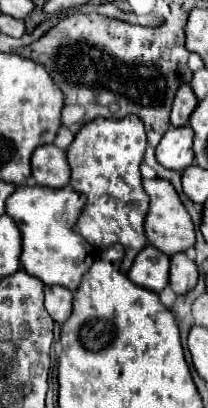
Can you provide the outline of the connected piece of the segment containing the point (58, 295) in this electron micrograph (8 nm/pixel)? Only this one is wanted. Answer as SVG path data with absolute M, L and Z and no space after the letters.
M46 287L46 311L56 323L64 323L72 313L72 291L62 287Z

